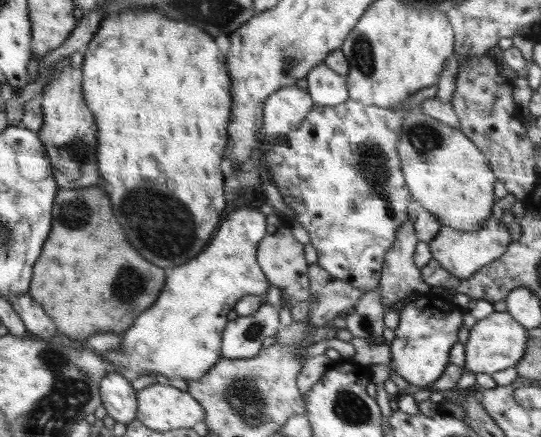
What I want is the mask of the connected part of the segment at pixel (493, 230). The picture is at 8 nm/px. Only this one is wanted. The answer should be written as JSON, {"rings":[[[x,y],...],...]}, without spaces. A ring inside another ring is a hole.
{"rings":[[[490,216],[486,219],[482,229],[472,233],[465,233],[444,226],[428,245],[431,258],[437,260],[444,270],[456,278],[467,279],[472,277],[477,270],[496,261],[498,256],[504,256],[506,246],[510,243],[510,234],[508,234],[506,226],[500,222],[500,219]]]}

